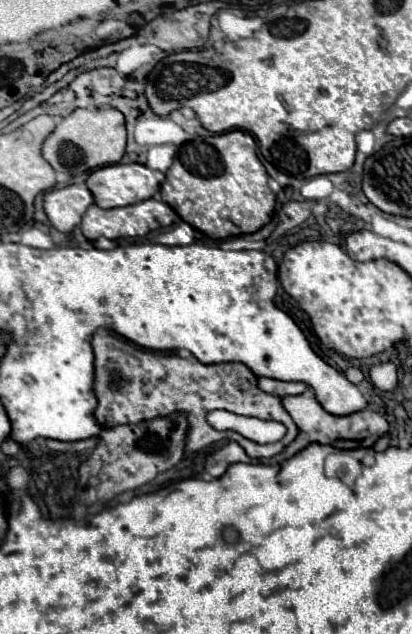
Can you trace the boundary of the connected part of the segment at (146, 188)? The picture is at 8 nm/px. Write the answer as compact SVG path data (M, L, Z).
M116 163L92 171L86 179L98 207L124 207L154 197L160 181L154 171L140 163Z

